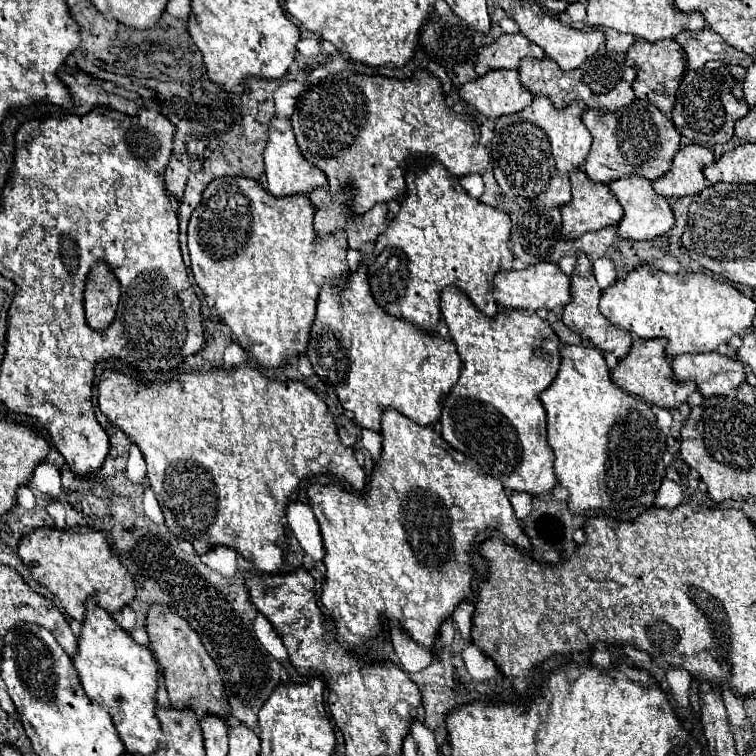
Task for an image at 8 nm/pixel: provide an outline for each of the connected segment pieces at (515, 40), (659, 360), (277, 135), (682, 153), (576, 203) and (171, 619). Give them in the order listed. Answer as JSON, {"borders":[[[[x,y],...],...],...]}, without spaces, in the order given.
{"borders":[[[[504,33],[494,43],[480,47],[476,57],[476,73],[482,77],[492,69],[518,69],[522,57],[542,59],[546,53],[528,41],[522,33]]],[[[636,339],[628,351],[628,355],[624,359],[618,361],[618,367],[610,371],[612,373],[612,381],[632,393],[632,395],[640,395],[640,399],[644,399],[646,403],[654,403],[660,407],[678,407],[680,403],[684,403],[688,399],[688,395],[696,389],[694,381],[676,381],[670,361],[666,357],[666,339]]],[[[274,115],[274,119],[270,121],[270,133],[268,133],[268,143],[264,149],[264,163],[266,163],[266,179],[268,179],[268,191],[276,197],[280,195],[294,195],[294,193],[308,193],[318,185],[328,185],[326,175],[322,173],[322,169],[314,167],[312,163],[308,163],[302,155],[300,149],[296,145],[294,133],[292,133],[292,125],[290,119],[286,117],[278,117]]],[[[686,145],[682,147],[674,159],[668,173],[654,181],[654,191],[668,199],[678,199],[684,195],[696,195],[702,191],[708,181],[704,179],[702,169],[714,161],[714,153],[702,145]]],[[[574,169],[570,173],[570,181],[572,181],[572,201],[568,205],[560,207],[560,213],[562,213],[562,235],[564,235],[566,241],[572,241],[572,239],[576,239],[576,237],[580,237],[584,233],[592,233],[592,231],[598,231],[602,227],[620,223],[624,209],[618,203],[618,199],[614,197],[614,193],[610,191],[608,185],[594,183],[580,169]]],[[[156,603],[148,609],[146,631],[150,639],[150,651],[158,661],[160,675],[164,677],[164,683],[168,689],[170,705],[174,709],[190,707],[198,717],[204,717],[206,713],[226,717],[228,701],[226,701],[222,677],[218,673],[216,663],[206,653],[198,633],[190,627],[190,623],[180,615],[176,615],[170,607]]]]}

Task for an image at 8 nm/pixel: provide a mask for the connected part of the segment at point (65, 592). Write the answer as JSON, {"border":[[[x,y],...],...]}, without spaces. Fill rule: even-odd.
{"border":[[[84,525],[72,529],[40,527],[20,539],[18,555],[30,567],[32,577],[48,591],[52,591],[66,613],[78,621],[82,621],[86,613],[84,601],[90,595],[96,595],[98,605],[108,613],[120,611],[124,605],[130,605],[136,595],[134,579],[112,553],[108,535],[104,531],[94,531]]]}

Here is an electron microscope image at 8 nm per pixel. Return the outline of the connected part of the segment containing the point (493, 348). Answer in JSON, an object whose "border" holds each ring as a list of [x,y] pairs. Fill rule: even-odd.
{"border":[[[446,287],[442,291],[442,301],[440,301],[440,309],[442,309],[442,317],[450,329],[450,337],[454,339],[456,347],[458,347],[458,355],[460,355],[460,361],[462,361],[462,367],[460,367],[460,379],[458,383],[450,389],[450,393],[444,397],[442,401],[442,417],[440,417],[440,425],[442,425],[442,437],[460,453],[466,453],[468,457],[476,459],[478,465],[484,469],[484,473],[492,475],[494,479],[500,479],[502,485],[510,491],[524,491],[524,493],[530,493],[530,495],[542,495],[546,491],[550,491],[554,485],[556,485],[556,475],[554,475],[554,467],[552,467],[552,461],[554,461],[554,453],[546,441],[546,411],[538,399],[540,391],[544,391],[556,377],[558,373],[558,365],[560,365],[560,345],[558,345],[558,337],[556,333],[550,329],[550,325],[540,319],[534,311],[528,311],[528,309],[500,309],[498,315],[494,317],[486,317],[482,311],[478,311],[474,307],[474,303],[466,297],[466,293],[462,293],[458,287]]]}

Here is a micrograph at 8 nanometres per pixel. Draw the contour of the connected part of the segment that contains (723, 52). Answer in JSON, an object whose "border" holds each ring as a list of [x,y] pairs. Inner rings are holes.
{"border":[[[704,27],[702,31],[682,31],[674,39],[682,45],[690,69],[698,69],[712,59],[742,67],[750,67],[754,63],[748,53],[730,47],[726,41],[722,41],[722,37],[718,37],[718,33],[708,27]]]}

